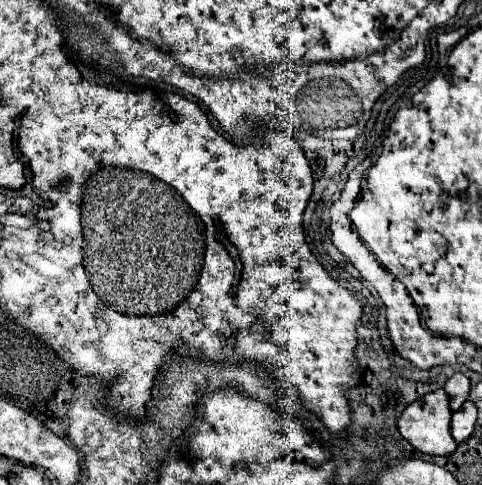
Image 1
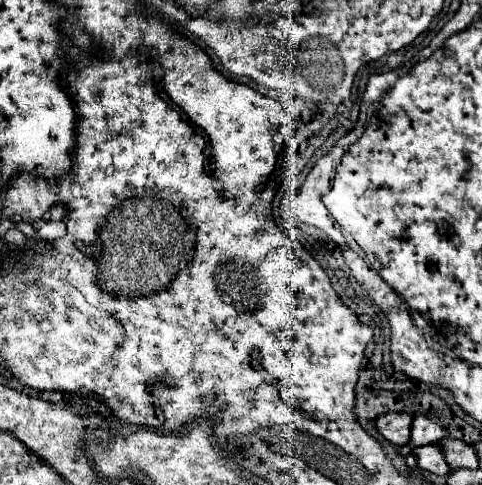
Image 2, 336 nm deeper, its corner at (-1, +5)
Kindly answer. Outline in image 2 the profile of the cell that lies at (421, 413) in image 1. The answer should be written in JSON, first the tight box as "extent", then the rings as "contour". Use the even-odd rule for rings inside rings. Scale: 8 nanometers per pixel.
{"extent":[376,413,414,447],"contour":[[[386,413],[376,419],[376,427],[390,443],[404,447],[410,443],[412,419],[414,419],[412,413]]]}

